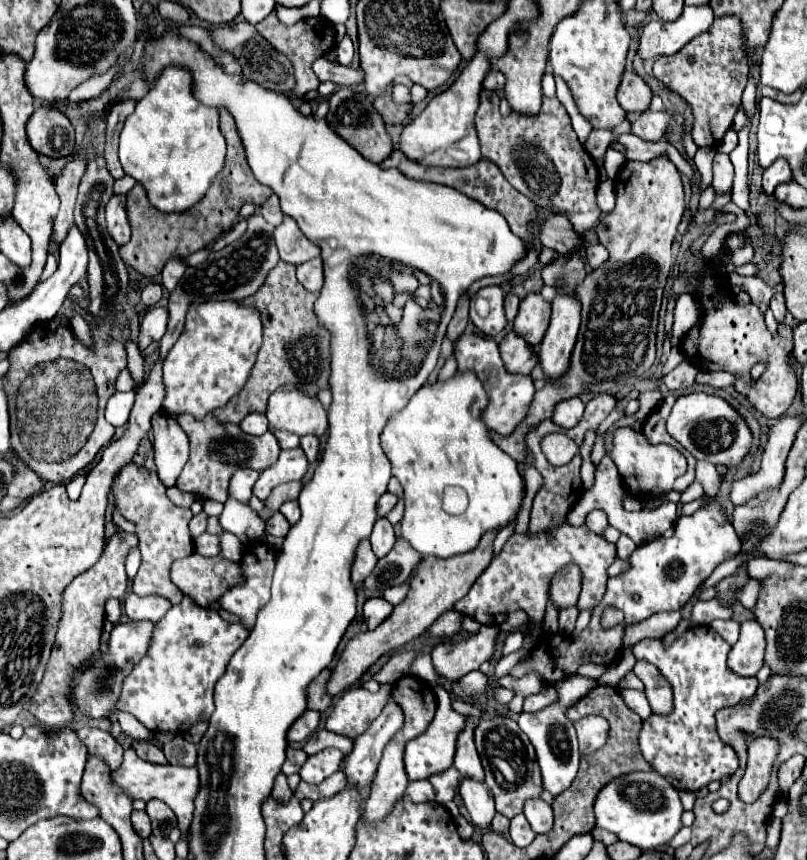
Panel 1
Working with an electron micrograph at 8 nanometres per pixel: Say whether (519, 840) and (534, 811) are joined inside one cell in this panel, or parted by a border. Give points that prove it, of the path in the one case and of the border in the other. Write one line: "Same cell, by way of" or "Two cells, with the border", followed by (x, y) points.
Two cells, with the border (522, 813), (526, 817), (527, 823), (530, 823), (532, 830), (534, 830), (534, 832), (537, 835)

